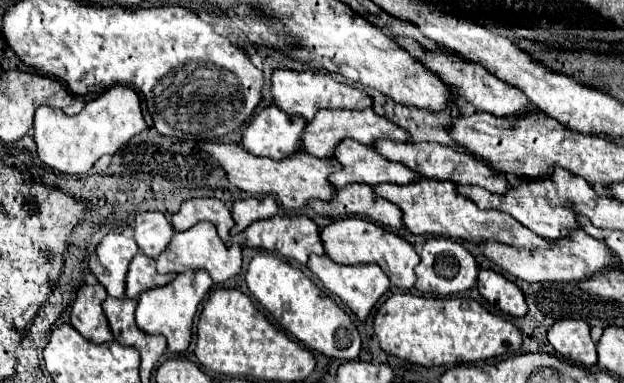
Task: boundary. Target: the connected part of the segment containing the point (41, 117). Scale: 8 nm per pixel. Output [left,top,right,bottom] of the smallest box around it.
[33,84,145,174]

